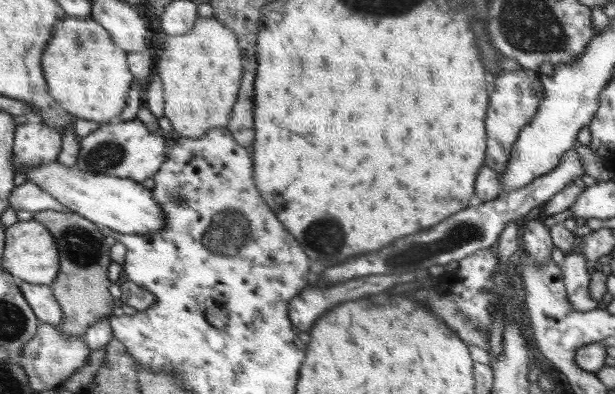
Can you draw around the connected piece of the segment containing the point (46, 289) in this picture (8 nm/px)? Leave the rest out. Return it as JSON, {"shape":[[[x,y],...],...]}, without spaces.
{"shape":[[[22,281],[20,287],[40,323],[58,325],[65,320],[65,313],[63,313],[58,299],[54,297],[52,287],[49,284],[39,285]]]}

